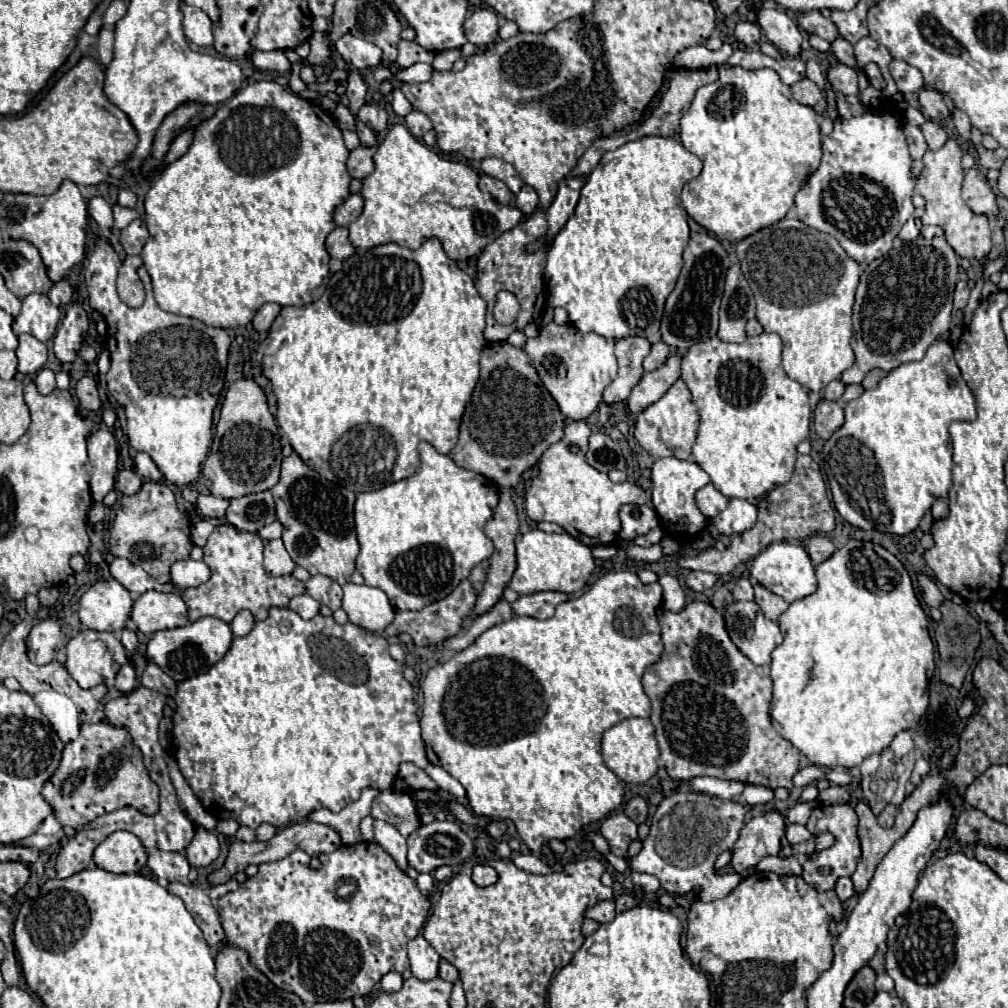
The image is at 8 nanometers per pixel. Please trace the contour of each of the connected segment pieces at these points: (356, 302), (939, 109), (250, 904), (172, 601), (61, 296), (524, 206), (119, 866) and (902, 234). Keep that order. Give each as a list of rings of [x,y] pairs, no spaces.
[[[429,238],[423,242],[421,248],[411,250],[399,244],[383,244],[375,246],[371,250],[357,250],[351,258],[343,262],[343,268],[329,278],[329,284],[325,286],[323,296],[307,306],[285,306],[279,316],[275,318],[271,330],[267,332],[267,338],[259,343],[257,352],[260,354],[263,364],[263,374],[271,380],[273,392],[277,396],[277,422],[282,436],[289,438],[293,450],[301,456],[301,460],[325,476],[331,482],[337,482],[355,494],[379,490],[383,486],[389,486],[397,480],[409,478],[417,466],[419,466],[419,442],[427,440],[435,446],[437,452],[449,454],[453,446],[457,444],[459,436],[459,424],[465,410],[467,400],[471,398],[471,392],[479,380],[479,356],[485,348],[485,300],[477,294],[477,288],[467,272],[463,272],[455,260],[451,260],[441,242],[437,238]]]
[[[925,86],[919,90],[919,102],[921,102],[923,114],[929,116],[931,120],[945,120],[949,116],[949,110],[943,100],[943,92],[933,86]]]
[[[359,842],[359,844],[353,844],[353,846],[341,846],[335,852],[319,854],[319,860],[321,860],[323,868],[321,870],[311,870],[309,868],[309,854],[303,852],[303,850],[295,850],[289,856],[285,856],[283,860],[265,862],[265,864],[259,866],[259,872],[255,876],[247,878],[237,890],[233,890],[233,892],[225,894],[223,898],[219,898],[219,904],[217,904],[219,906],[219,918],[221,918],[221,924],[223,924],[225,932],[227,932],[229,944],[235,946],[235,948],[245,950],[249,954],[251,964],[257,970],[261,970],[277,988],[281,988],[285,992],[297,994],[305,1004],[347,1000],[347,998],[353,998],[355,994],[365,996],[365,994],[369,994],[375,988],[375,984],[381,980],[381,976],[387,974],[389,970],[403,972],[409,966],[407,942],[413,940],[419,934],[419,928],[423,928],[427,912],[431,908],[429,898],[421,896],[421,892],[417,888],[417,882],[411,880],[403,870],[399,870],[395,860],[375,842]]]
[[[149,590],[133,602],[131,620],[143,634],[171,630],[187,624],[187,606],[175,592]]]
[[[67,278],[55,282],[53,288],[49,290],[49,298],[51,298],[51,302],[53,302],[55,306],[65,306],[65,304],[69,304],[71,298],[73,298],[73,286],[71,286],[71,282],[69,282]]]
[[[523,186],[521,192],[515,196],[515,206],[527,216],[531,212],[537,210],[537,204],[539,204],[539,198],[537,198],[537,192],[531,188],[531,186]]]
[[[113,832],[93,852],[93,862],[113,874],[139,872],[147,862],[147,852],[131,832]]]
[[[909,218],[901,228],[898,237],[905,243],[912,242],[921,233],[922,222],[920,219]]]

